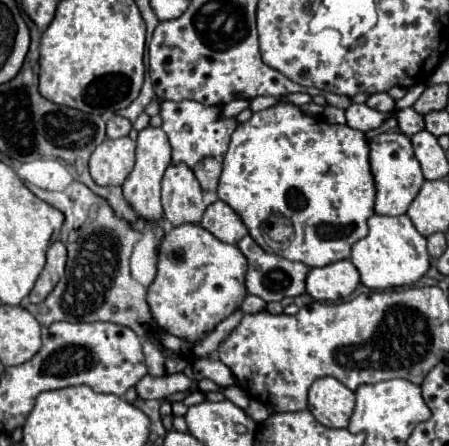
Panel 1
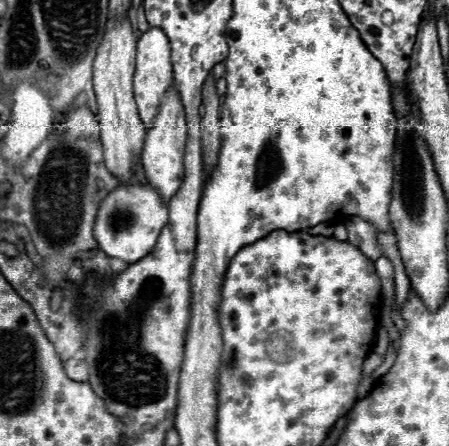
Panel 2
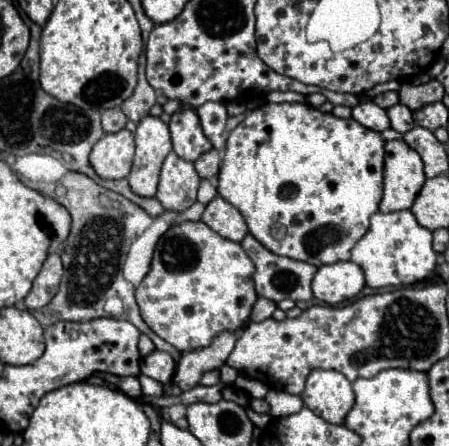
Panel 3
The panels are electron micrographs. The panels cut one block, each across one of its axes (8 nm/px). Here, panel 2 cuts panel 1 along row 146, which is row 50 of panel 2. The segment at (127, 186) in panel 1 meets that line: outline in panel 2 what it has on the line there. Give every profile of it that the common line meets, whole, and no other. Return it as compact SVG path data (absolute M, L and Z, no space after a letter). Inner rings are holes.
M148 28L138 38L136 48L136 74L134 74L134 96L140 110L142 124L152 124L152 118L156 118L156 110L166 94L166 90L172 84L172 62L170 62L170 42L162 28Z

